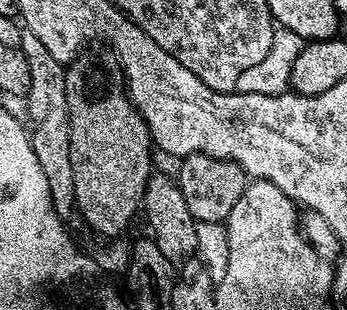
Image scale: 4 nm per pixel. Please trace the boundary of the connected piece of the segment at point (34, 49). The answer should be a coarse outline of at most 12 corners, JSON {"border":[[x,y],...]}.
{"border":[[21,29],[23,98],[51,202],[74,215],[65,68]]}

